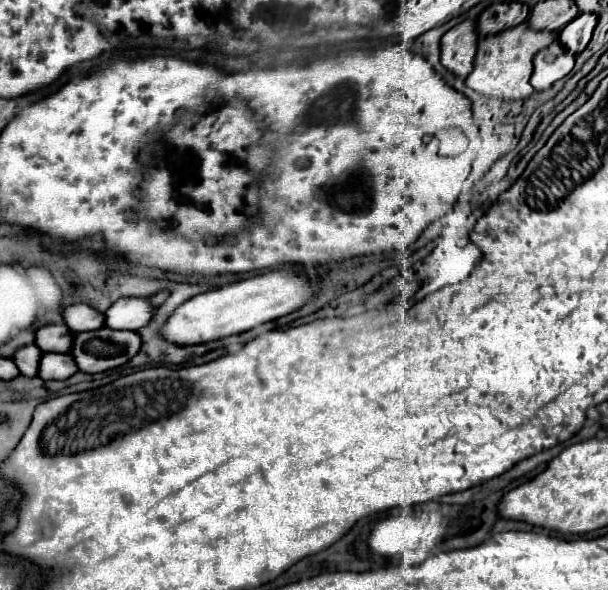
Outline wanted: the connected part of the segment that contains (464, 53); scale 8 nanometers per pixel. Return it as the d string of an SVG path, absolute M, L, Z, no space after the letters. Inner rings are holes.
M464 20L450 28L442 36L442 64L448 70L454 70L458 78L466 78L474 66L478 34L472 20Z

